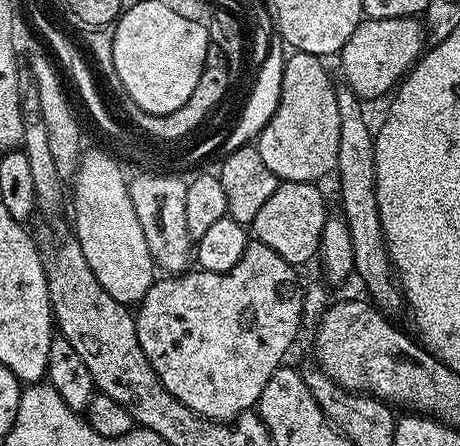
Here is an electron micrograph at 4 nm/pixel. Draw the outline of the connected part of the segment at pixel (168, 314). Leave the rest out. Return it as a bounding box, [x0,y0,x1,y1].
[135,238,303,422]

